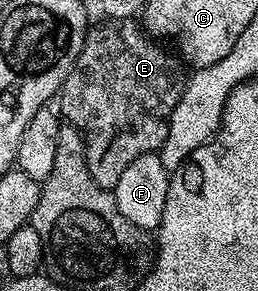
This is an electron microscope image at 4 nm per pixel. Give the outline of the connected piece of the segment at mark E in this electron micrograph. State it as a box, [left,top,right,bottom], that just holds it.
[61,19,181,192]

